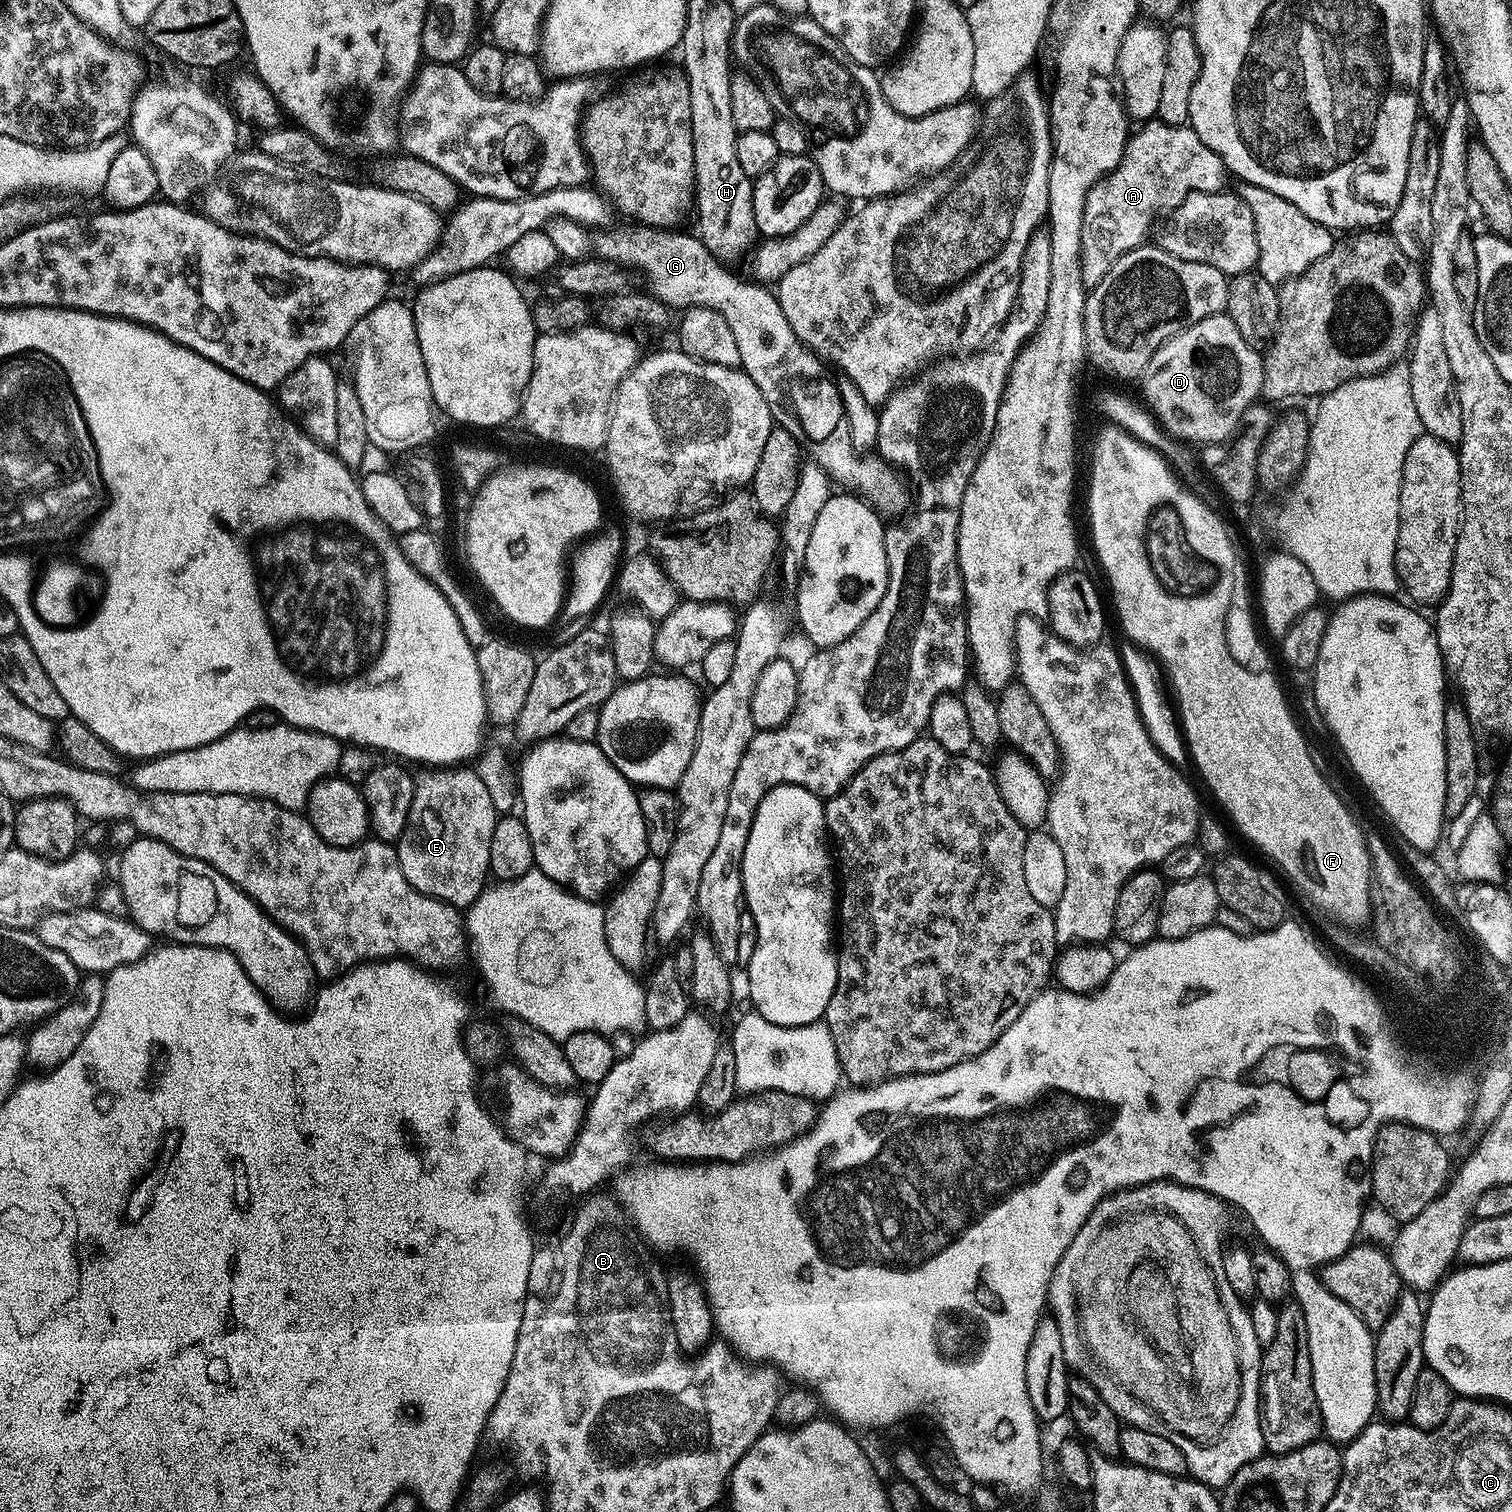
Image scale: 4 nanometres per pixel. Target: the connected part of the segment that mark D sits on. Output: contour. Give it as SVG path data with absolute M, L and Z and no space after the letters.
M1227 314L1211 316L1202 318L1202 322L1183 328L1178 335L1171 336L1156 351L1154 358L1150 358L1142 383L1143 403L1171 437L1192 446L1223 445L1240 428L1240 420L1246 409L1261 399L1264 390L1264 357L1246 342L1246 338L1242 338L1242 334L1238 334L1238 326L1234 326Z

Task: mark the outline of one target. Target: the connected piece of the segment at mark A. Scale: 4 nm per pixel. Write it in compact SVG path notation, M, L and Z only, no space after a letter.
M1155 118L1147 121L1143 126L1131 133L1128 144L1124 147L1122 158L1118 166L1112 172L1106 173L1086 194L1086 206L1084 207L1084 221L1082 222L1082 250L1080 251L1080 265L1082 266L1082 282L1085 289L1096 287L1102 278L1130 250L1141 247L1148 236L1148 231L1157 223L1156 211L1159 208L1171 210L1177 208L1191 192L1218 192L1225 187L1224 176L1226 169L1222 158L1210 150L1198 138L1196 131L1191 126L1175 128L1169 124L1163 124Z

